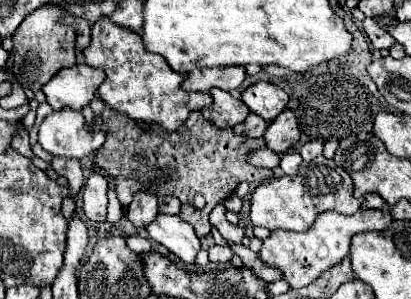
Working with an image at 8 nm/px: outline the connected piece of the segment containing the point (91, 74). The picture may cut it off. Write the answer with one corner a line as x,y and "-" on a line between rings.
76,63
68,69
60,69
60,73
56,73
56,77
52,77
52,81
42,87
42,91
56,111
62,107
80,111
94,99
96,89
100,87
104,77
106,75
102,73
102,69
90,67
86,63

